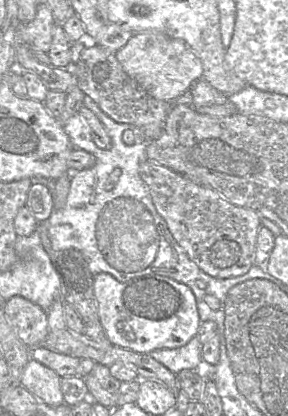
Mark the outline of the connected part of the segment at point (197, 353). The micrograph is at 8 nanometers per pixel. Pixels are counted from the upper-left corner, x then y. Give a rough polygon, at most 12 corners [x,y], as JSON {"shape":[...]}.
{"shape":[[195,336],[183,346],[149,354],[175,374],[196,369],[212,378],[216,365],[202,359]]}

